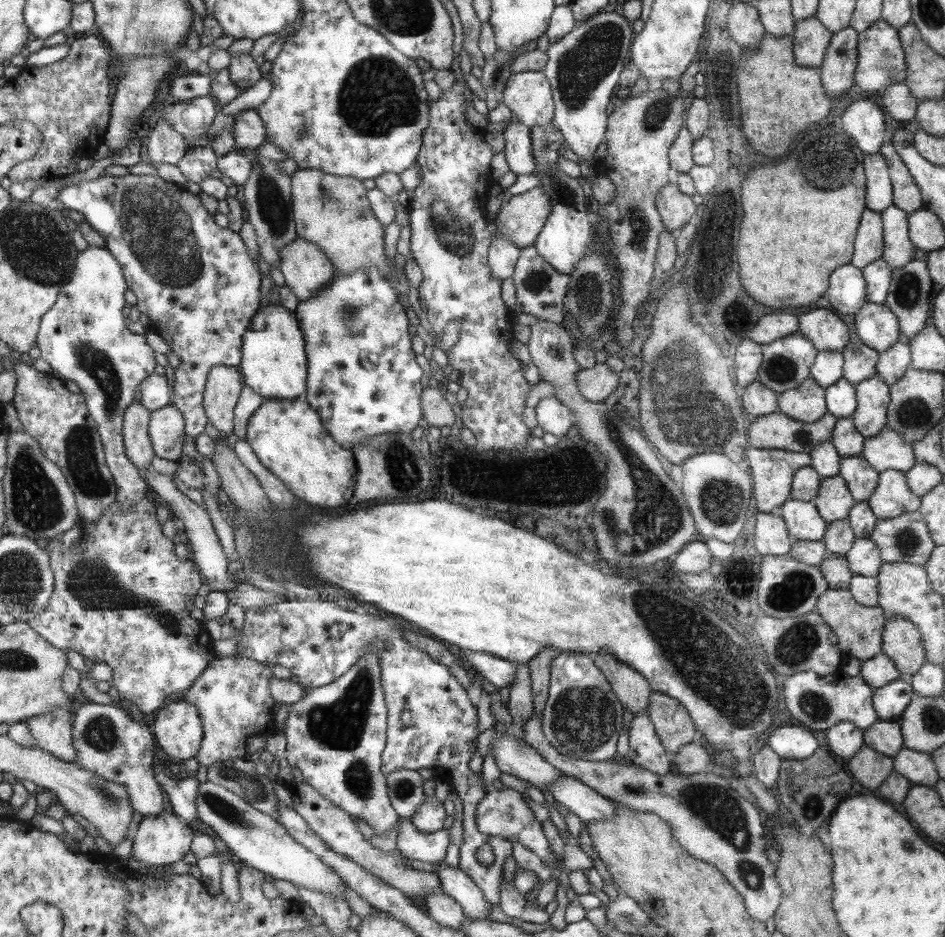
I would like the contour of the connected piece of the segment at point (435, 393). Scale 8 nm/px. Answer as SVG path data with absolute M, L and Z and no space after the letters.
M428 386L422 393L423 418L430 427L451 427L456 423L455 414L452 405L440 391L441 386Z

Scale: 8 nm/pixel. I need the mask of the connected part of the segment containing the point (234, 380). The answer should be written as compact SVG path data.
M214 365L204 388L204 407L208 419L217 430L230 435L234 428L237 402L241 398L242 378L232 365Z

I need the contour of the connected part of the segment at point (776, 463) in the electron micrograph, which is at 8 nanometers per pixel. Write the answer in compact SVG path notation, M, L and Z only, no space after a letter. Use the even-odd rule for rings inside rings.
M756 448L746 450L746 460L750 462L750 470L753 471L754 495L757 496L758 510L763 513L770 513L776 506L785 505L790 500L795 473L805 466L811 466L812 462L810 455L805 453Z

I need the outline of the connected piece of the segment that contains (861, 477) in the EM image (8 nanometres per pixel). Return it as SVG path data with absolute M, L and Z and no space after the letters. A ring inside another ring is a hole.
M842 457L839 475L845 478L856 503L868 502L880 484L880 472L862 457Z

